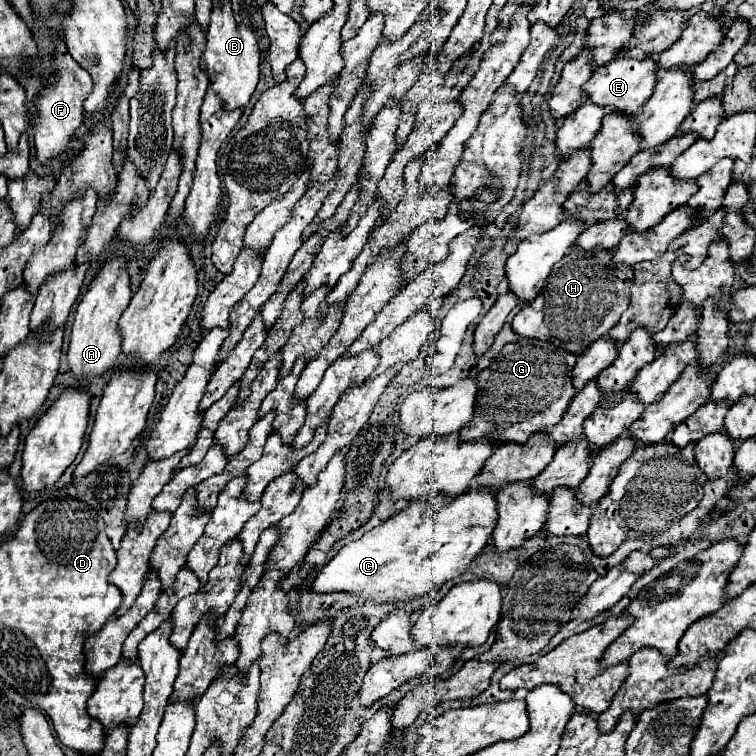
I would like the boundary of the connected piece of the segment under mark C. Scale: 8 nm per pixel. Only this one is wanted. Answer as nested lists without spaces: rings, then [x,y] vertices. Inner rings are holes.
[[[473,489],[451,503],[445,503],[443,497],[435,497],[431,503],[417,499],[409,503],[407,509],[399,511],[395,517],[387,519],[379,527],[367,531],[361,539],[347,543],[315,577],[309,585],[313,593],[353,593],[365,601],[373,603],[407,603],[425,595],[435,595],[445,581],[463,575],[471,561],[483,551],[489,543],[493,525],[497,523],[497,509],[495,497],[489,489]]]

